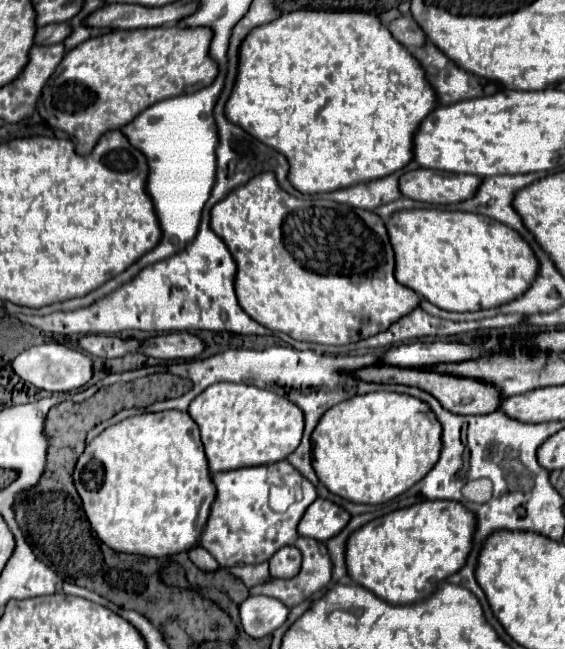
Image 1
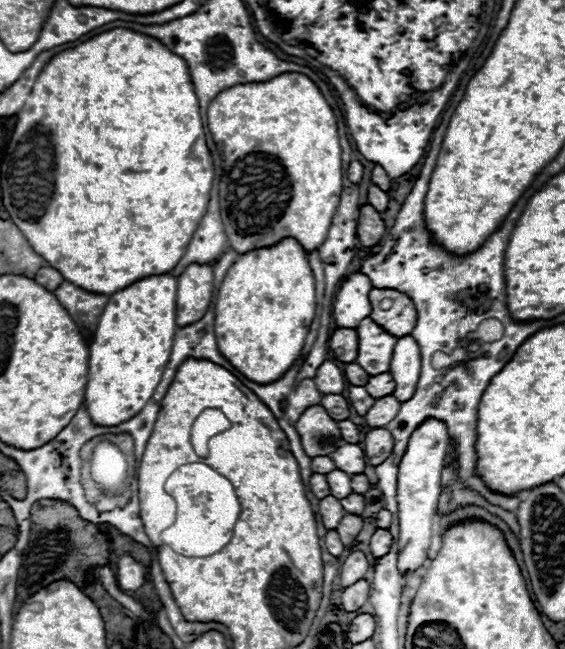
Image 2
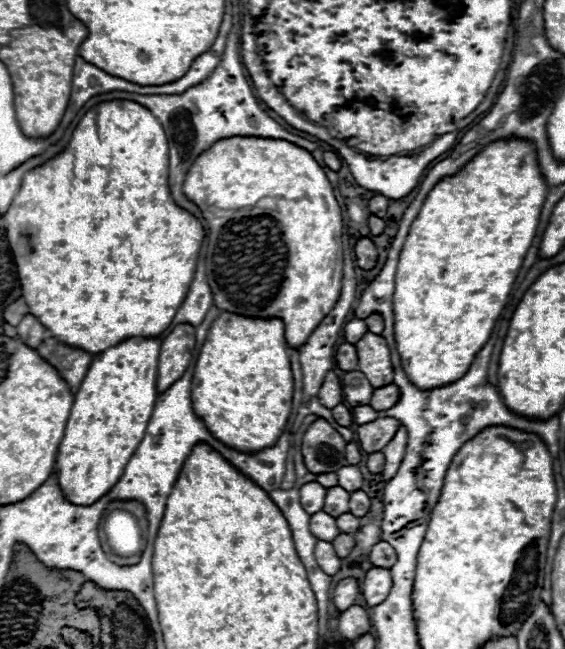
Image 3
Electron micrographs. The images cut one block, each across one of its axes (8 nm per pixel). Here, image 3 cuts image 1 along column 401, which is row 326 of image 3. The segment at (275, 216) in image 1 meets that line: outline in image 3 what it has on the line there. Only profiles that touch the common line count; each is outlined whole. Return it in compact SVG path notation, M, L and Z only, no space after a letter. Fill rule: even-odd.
M228 138L216 142L212 148L202 152L190 166L184 182L184 196L194 202L206 222L206 274L208 286L212 286L214 306L232 314L248 318L280 318L284 322L284 336L290 348L300 350L306 344L308 336L320 326L320 322L330 314L334 304L340 298L342 274L344 274L344 254L342 254L342 210L334 198L334 190L320 168L320 164L310 156L308 150L298 148L286 140L262 140L262 138ZM308 178L310 178L310 222L308 222Z

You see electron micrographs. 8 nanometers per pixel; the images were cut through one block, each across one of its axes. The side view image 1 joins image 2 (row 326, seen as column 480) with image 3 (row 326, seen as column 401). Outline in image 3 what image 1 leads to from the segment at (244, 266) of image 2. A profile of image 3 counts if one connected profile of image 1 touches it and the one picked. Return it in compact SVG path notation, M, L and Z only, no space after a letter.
M222 312L220 318L214 320L214 324L208 330L208 336L200 348L200 356L196 360L194 366L194 376L192 376L192 410L196 410L196 414L200 414L200 418L204 418L204 424L208 426L208 432L224 442L226 446L236 446L236 450L264 450L264 446L272 446L272 442L276 442L276 438L280 438L280 434L284 432L286 424L288 424L288 416L292 410L292 392L294 392L294 380L292 380L292 370L290 370L290 360L288 360L288 344L284 340L284 324L278 318L272 320L254 320L254 318L244 318L238 314L228 314Z

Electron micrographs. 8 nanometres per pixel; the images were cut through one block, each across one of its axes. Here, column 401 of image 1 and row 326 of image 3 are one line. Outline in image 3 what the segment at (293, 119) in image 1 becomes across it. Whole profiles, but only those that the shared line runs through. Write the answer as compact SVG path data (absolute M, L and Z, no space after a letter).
M128 100L102 102L94 108L90 108L82 116L80 124L76 126L66 150L60 156L56 156L54 160L46 162L40 168L30 170L24 176L22 186L20 186L16 198L12 200L4 220L6 220L8 242L14 252L14 260L16 260L22 296L26 300L30 314L42 322L42 326L52 334L52 338L56 338L58 342L62 342L66 346L80 348L90 354L100 354L100 352L104 352L104 350L108 350L128 338L134 338L134 336L160 338L160 334L172 324L172 318L176 316L176 310L180 308L180 302L184 302L184 294L188 292L188 286L194 278L198 252L200 252L200 246L204 240L202 224L192 214L178 208L170 196L168 140L166 140L166 134L164 134L160 122L156 120L156 116L152 116L150 110L146 110L144 106L140 106L136 102L128 102Z

